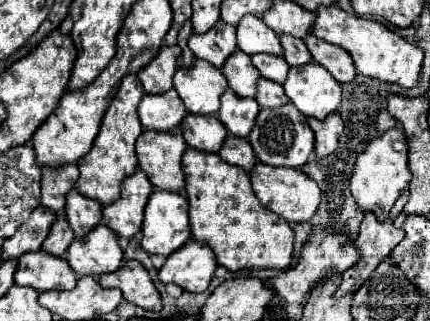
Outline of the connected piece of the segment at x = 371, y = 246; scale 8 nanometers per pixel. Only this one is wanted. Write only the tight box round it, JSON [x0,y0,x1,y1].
[355,213,405,281]

